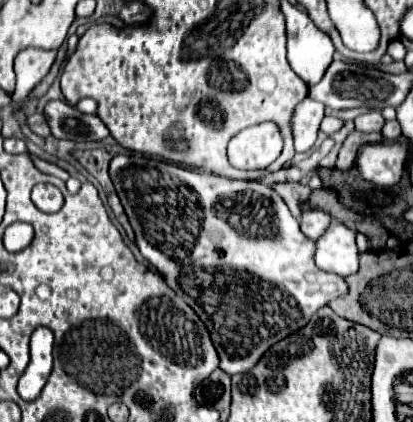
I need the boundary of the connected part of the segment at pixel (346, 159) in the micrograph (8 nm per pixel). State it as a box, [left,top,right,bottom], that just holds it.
[337,131,383,171]

